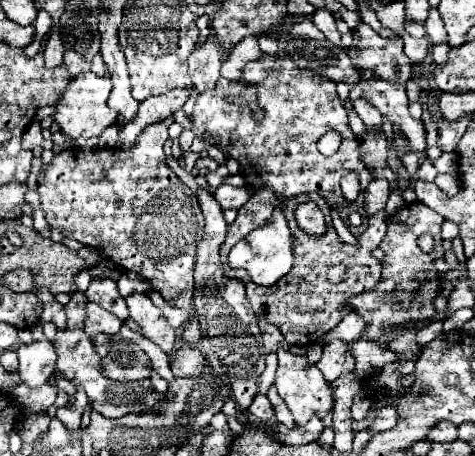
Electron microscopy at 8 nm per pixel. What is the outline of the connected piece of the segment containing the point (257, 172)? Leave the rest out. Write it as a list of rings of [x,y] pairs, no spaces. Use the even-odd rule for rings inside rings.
[[[263,55],[263,59],[247,63],[245,79],[253,79],[257,83],[259,109],[265,111],[265,119],[261,123],[257,123],[253,119],[253,111],[249,107],[241,107],[241,105],[233,105],[233,103],[225,101],[225,93],[243,91],[247,87],[243,83],[229,83],[225,79],[221,79],[213,91],[203,91],[197,97],[191,119],[193,119],[193,127],[197,133],[209,133],[209,135],[217,133],[219,135],[219,141],[215,145],[227,157],[233,157],[241,163],[245,179],[249,181],[249,185],[253,189],[267,187],[267,189],[275,191],[277,195],[281,195],[281,199],[287,199],[287,197],[307,193],[307,191],[317,191],[321,195],[325,195],[327,191],[337,191],[341,177],[347,173],[357,173],[361,179],[361,187],[367,187],[371,183],[373,175],[365,169],[365,165],[359,159],[359,139],[351,133],[351,129],[347,125],[345,103],[339,99],[333,81],[325,79],[325,75],[317,75],[317,71],[313,71],[313,69],[299,69],[297,63],[293,59],[289,59],[289,55],[285,55],[283,59],[271,59],[271,57]],[[331,129],[339,131],[343,137],[341,147],[335,153],[335,159],[321,155],[317,149],[317,139]]]

